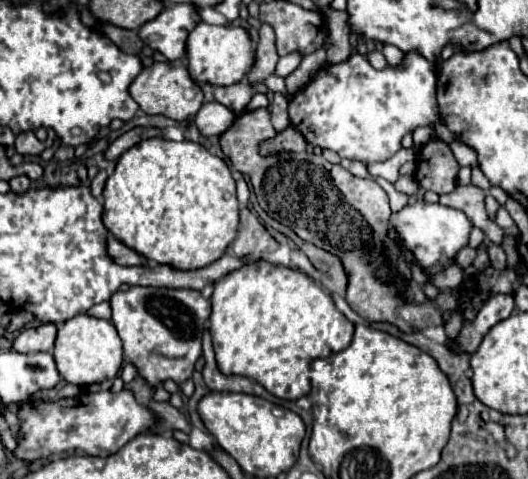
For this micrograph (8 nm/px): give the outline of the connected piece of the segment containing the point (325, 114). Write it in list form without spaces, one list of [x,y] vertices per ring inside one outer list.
[[[351,54],[339,64],[325,64],[313,80],[289,100],[291,126],[311,146],[337,152],[341,158],[383,162],[401,150],[401,138],[417,126],[431,126],[439,120],[435,98],[435,64],[419,54],[405,54],[403,66],[375,70],[361,54]]]

